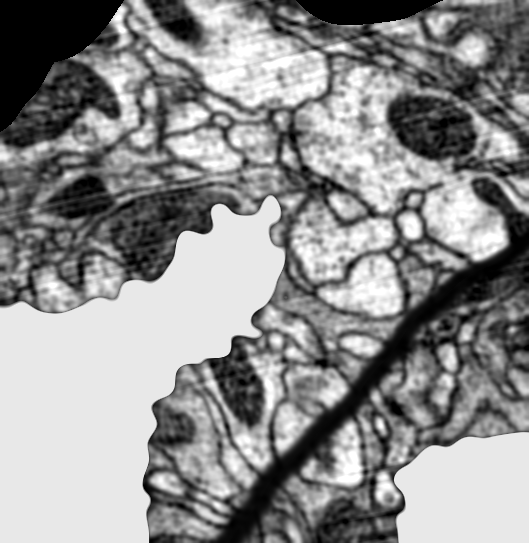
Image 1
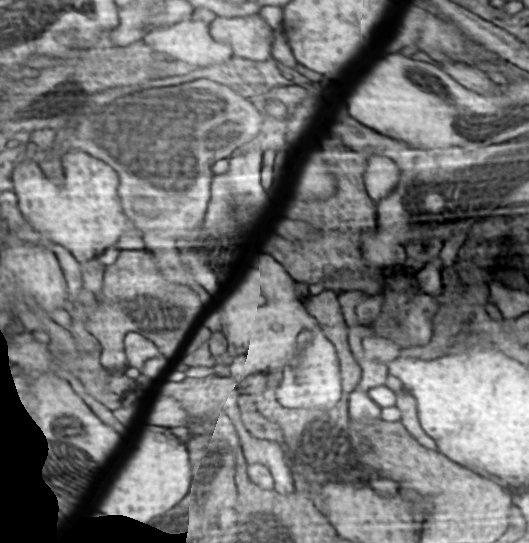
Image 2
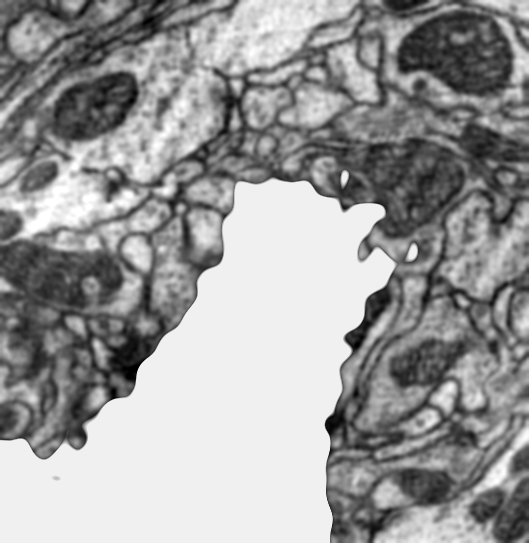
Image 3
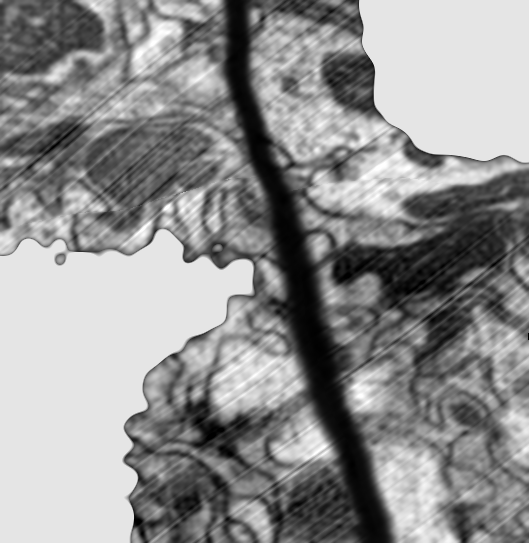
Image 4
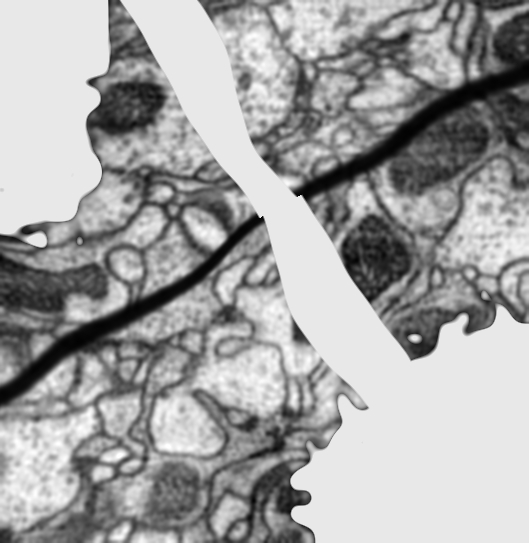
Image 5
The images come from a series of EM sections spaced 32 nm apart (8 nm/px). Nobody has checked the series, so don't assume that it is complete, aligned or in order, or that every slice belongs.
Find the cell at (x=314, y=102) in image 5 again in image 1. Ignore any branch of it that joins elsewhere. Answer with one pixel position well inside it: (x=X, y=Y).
(x=259, y=143)

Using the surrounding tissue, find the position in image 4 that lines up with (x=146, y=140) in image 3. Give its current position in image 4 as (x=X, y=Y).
(x=307, y=121)

